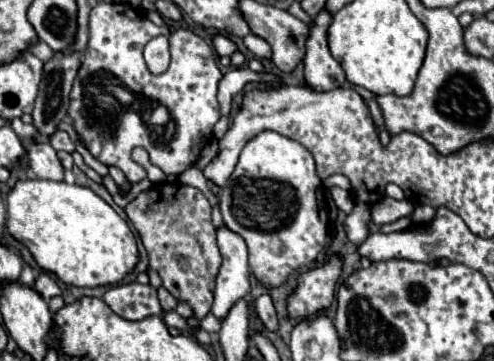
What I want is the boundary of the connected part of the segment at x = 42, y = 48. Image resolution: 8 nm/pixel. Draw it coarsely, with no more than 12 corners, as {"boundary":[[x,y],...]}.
{"boundary":[[41,39],[29,47],[41,61],[49,61],[53,51]]}

